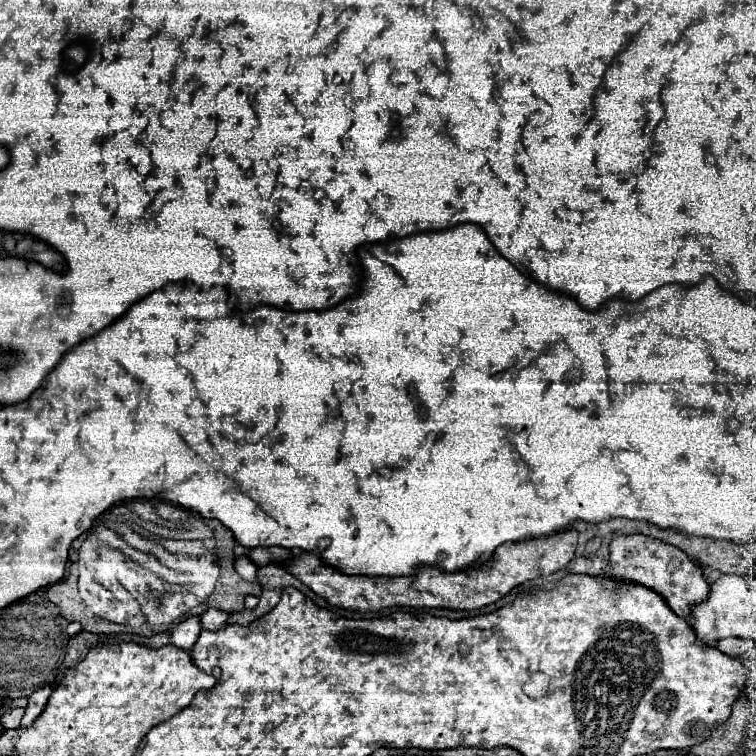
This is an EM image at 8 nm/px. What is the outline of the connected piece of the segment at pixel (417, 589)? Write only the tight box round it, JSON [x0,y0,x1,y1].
[281,531,577,613]

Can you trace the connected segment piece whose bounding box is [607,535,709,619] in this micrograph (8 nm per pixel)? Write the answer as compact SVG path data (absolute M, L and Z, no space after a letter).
M621 535L611 541L609 551L611 551L609 571L607 571L609 579L653 589L679 617L689 619L691 605L701 603L709 595L709 585L703 579L701 569L689 557L685 557L685 553L677 547L671 547L663 541L645 535Z

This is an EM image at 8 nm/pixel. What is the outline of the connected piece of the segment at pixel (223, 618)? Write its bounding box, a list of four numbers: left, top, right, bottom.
[201,609,229,631]

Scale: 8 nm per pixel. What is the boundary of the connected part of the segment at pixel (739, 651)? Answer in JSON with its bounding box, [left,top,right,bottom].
[717,637,755,657]

